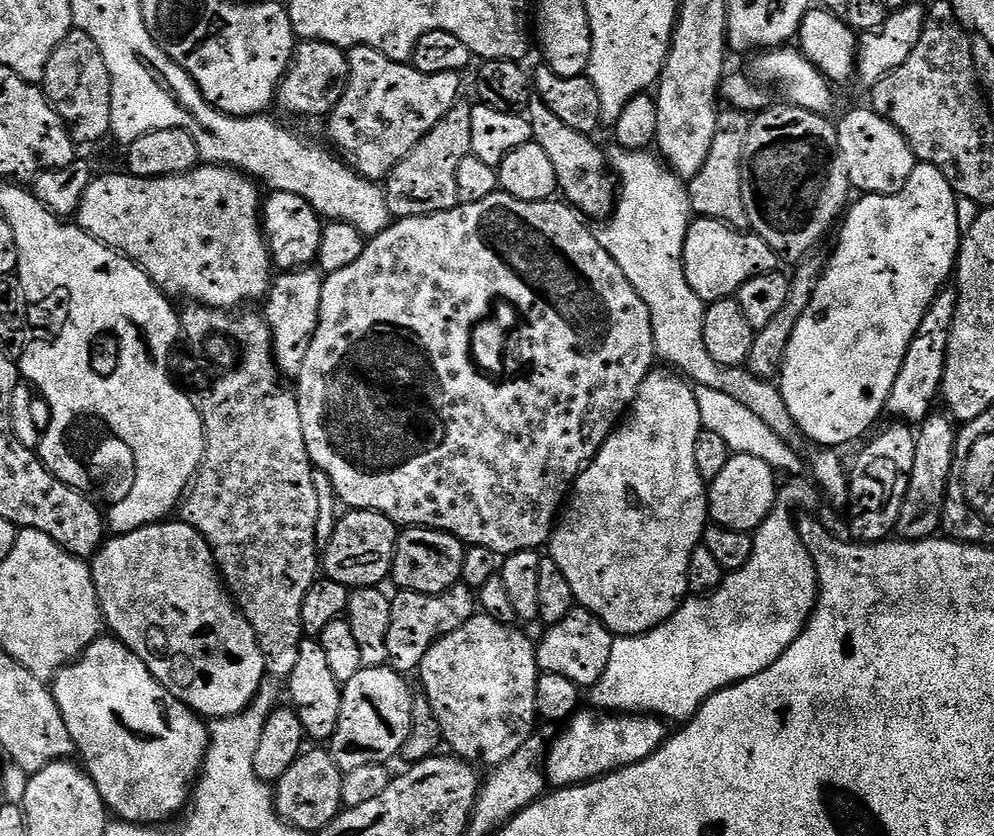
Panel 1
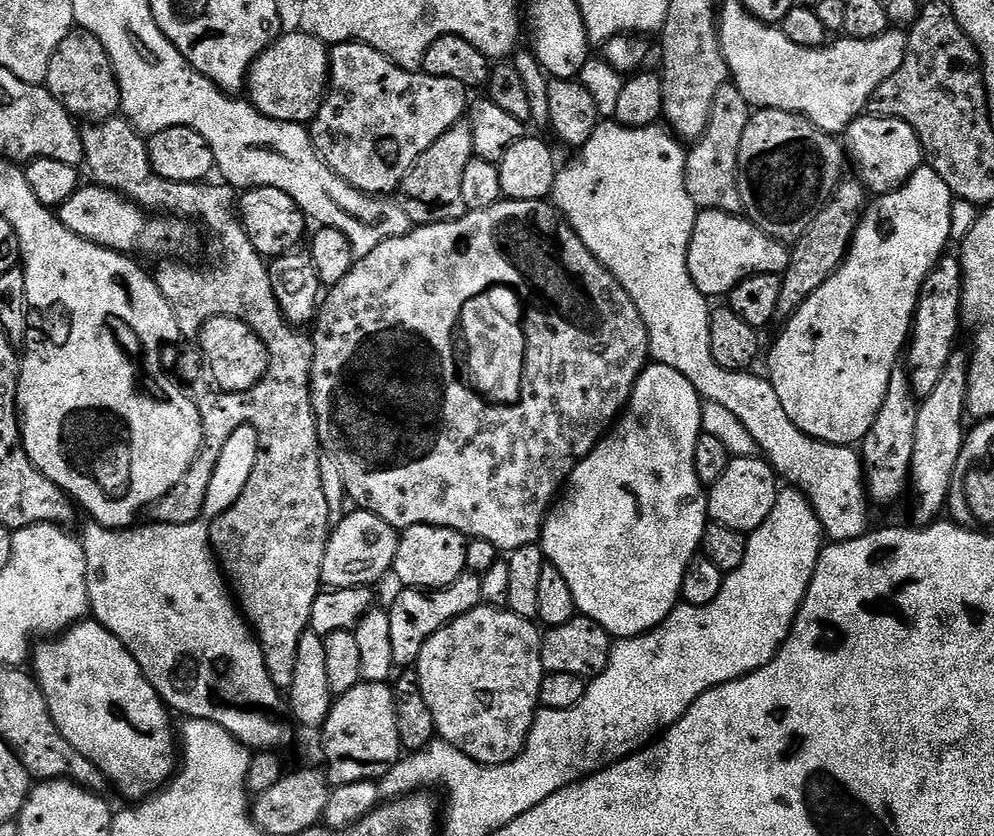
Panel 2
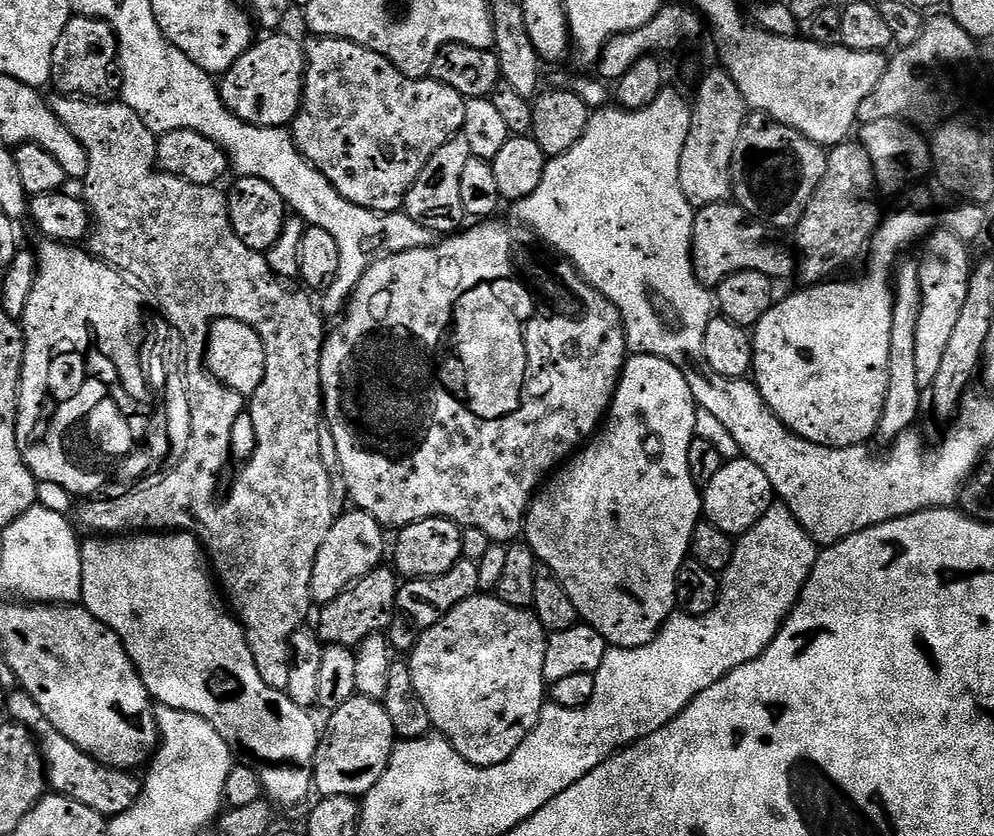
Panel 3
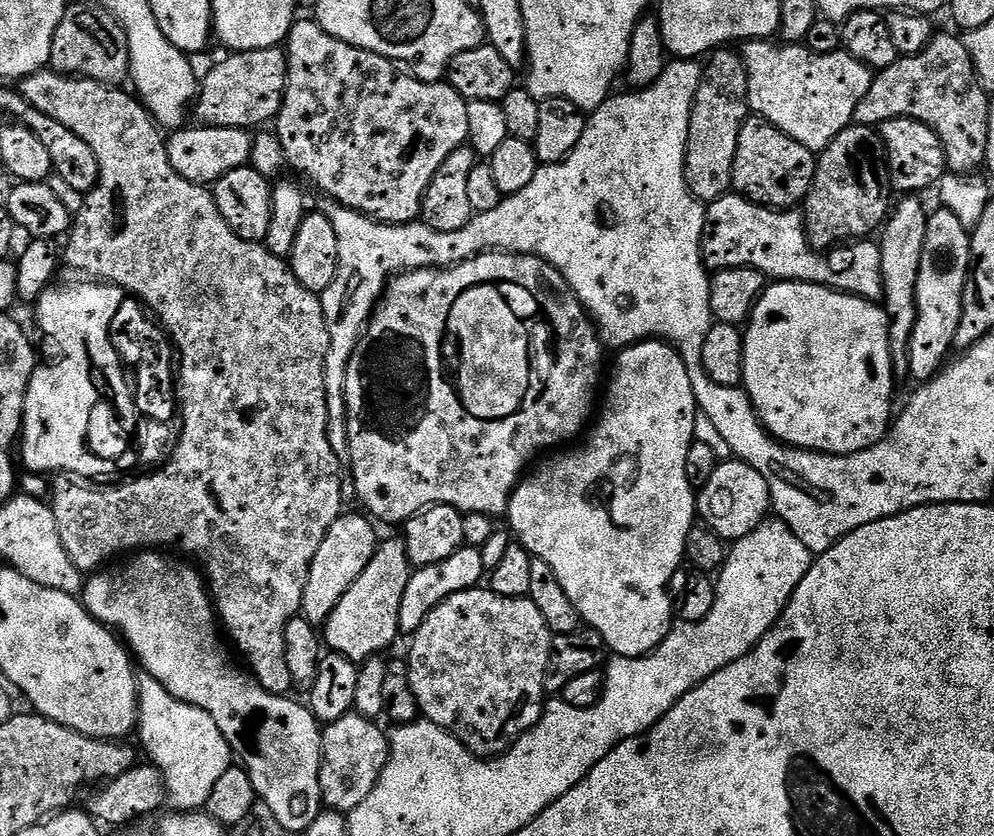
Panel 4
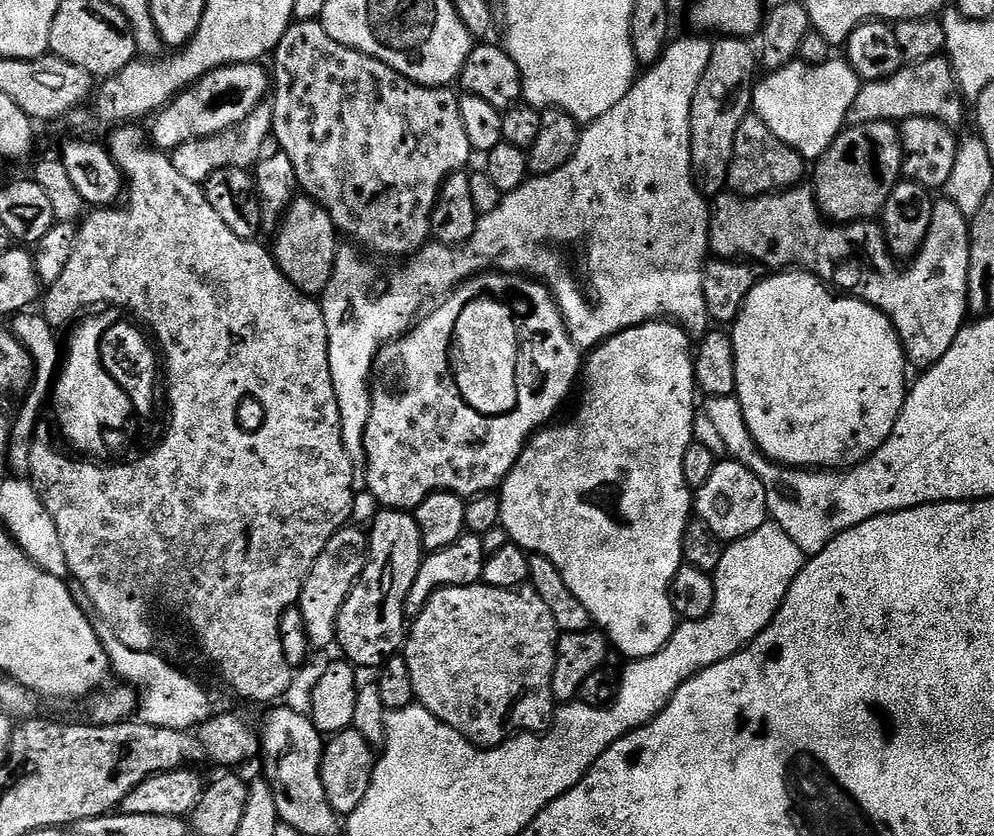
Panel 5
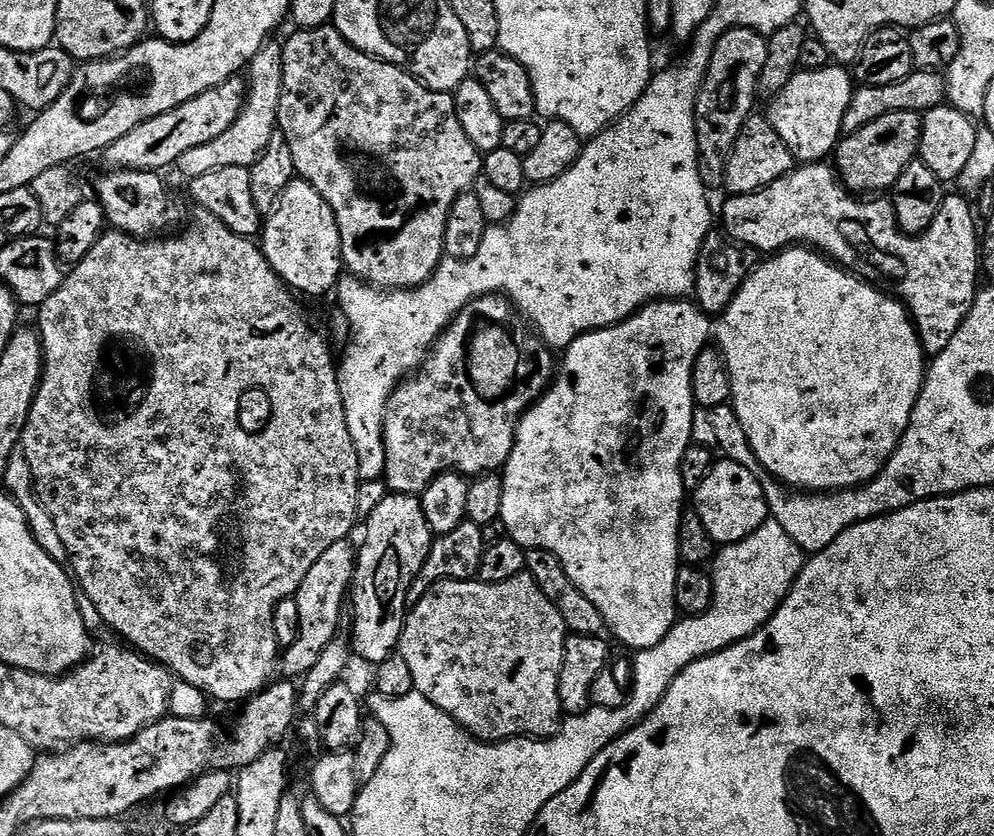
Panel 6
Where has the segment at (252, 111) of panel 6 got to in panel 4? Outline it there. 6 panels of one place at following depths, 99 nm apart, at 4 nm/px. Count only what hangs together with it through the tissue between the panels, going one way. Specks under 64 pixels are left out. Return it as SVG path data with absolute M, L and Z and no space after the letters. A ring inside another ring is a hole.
M207 126L177 128L167 137L168 161L182 178L195 184L211 186L230 170L245 167L252 159L254 136L243 128L210 128Z

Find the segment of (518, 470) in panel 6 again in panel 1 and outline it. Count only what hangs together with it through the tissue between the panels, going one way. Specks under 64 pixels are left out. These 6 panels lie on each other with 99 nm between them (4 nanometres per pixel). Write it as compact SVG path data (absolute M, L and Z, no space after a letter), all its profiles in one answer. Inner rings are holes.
M653 370L648 373L638 390L636 401L630 409L630 415L617 427L616 431L609 434L604 445L598 450L596 457L588 463L583 474L572 485L566 511L559 517L556 527L553 528L550 541L550 549L552 548L550 559L558 562L562 574L566 574L566 579L570 582L570 590L574 590L577 605L586 609L587 612L595 614L616 636L640 636L669 620L680 609L681 604L689 595L688 567L690 566L690 554L694 554L694 550L701 547L704 530L710 523L706 481L698 474L698 465L694 462L694 442L698 442L698 434L702 430L696 394L693 385L687 379L681 378L675 371L664 371L668 372Z

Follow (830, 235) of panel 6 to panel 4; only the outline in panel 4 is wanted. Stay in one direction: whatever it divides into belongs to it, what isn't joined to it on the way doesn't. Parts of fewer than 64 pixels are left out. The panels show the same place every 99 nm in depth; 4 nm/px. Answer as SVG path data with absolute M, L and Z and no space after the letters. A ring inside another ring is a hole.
M729 194L707 205L704 213L700 256L709 273L727 268L753 268L776 282L799 280L802 284L822 284L837 292L879 301L882 296L879 243L865 238L845 247L843 252L844 256L817 254L808 242L804 214L800 210L763 208L760 204L751 204L744 196ZM940 206L937 212L929 215L928 237L916 283L918 322L910 338L908 371L916 382L933 380L936 373L945 367L948 352L953 351L954 333L958 330L958 321L962 319L962 294L968 277L971 245L970 229L962 226L962 222L958 222L958 217L950 214L950 210Z

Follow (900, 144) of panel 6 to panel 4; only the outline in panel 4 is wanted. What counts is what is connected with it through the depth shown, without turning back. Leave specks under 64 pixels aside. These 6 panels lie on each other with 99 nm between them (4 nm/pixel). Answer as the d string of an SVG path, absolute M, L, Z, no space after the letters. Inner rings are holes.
M849 124L819 153L814 182L802 205L809 244L816 250L832 250L828 248L835 244L844 246L871 237L887 221L893 200L888 155L879 131L867 124Z

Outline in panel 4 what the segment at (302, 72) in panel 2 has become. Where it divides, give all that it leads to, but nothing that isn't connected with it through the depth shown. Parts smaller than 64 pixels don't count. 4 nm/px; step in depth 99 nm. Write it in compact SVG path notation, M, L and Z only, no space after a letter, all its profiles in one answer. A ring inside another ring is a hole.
M283 47L266 50L250 50L225 55L221 64L216 64L208 73L203 73L198 84L198 95L194 101L194 116L201 125L210 128L243 128L256 130L267 122L275 121L284 101L286 78L288 77L288 58Z

